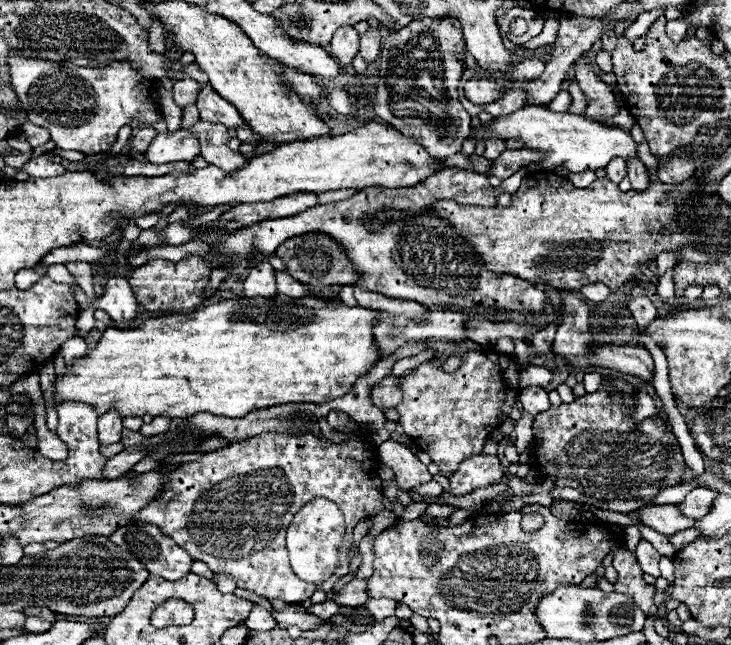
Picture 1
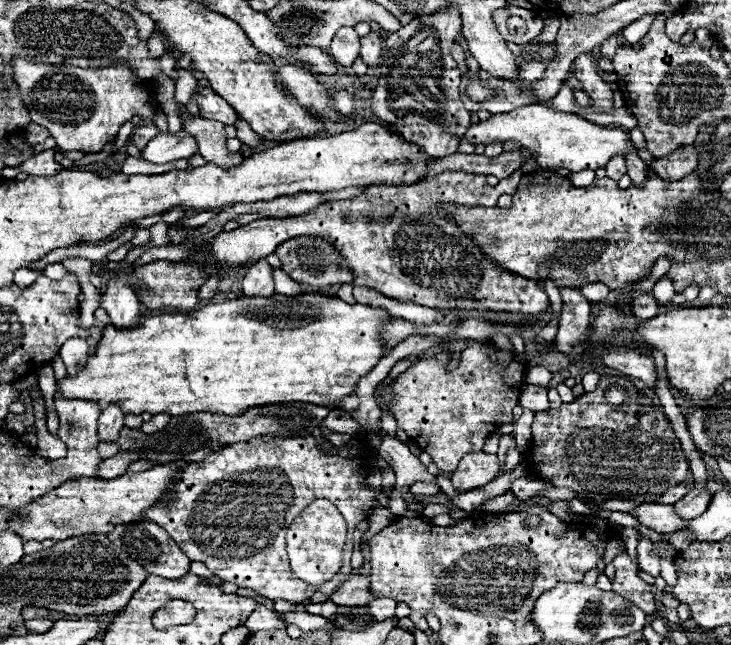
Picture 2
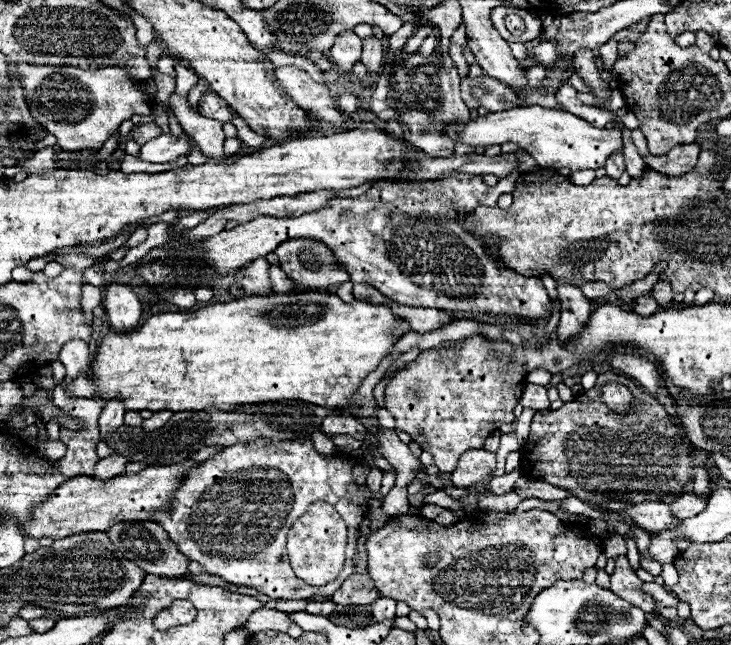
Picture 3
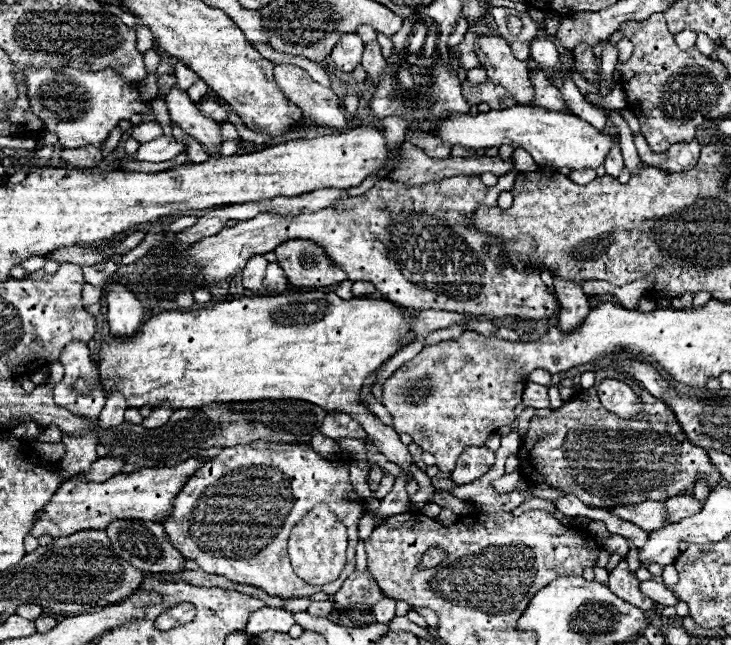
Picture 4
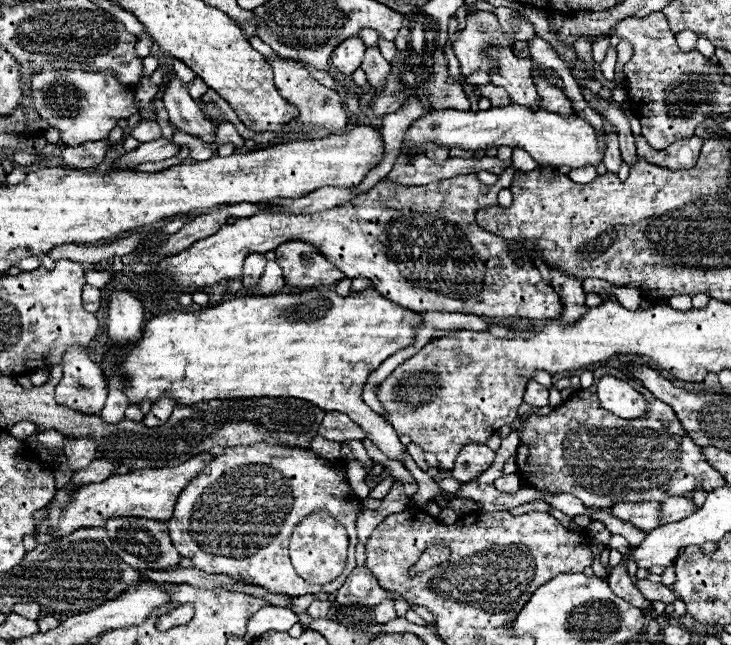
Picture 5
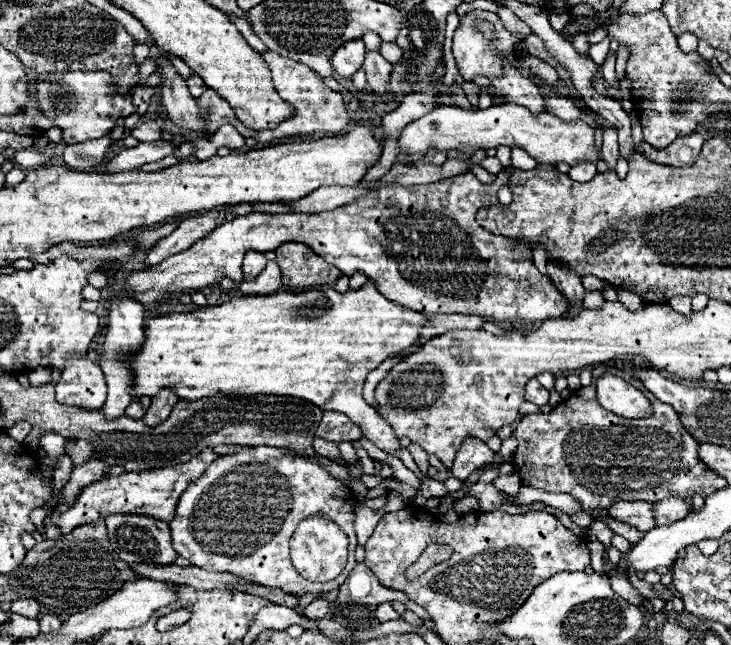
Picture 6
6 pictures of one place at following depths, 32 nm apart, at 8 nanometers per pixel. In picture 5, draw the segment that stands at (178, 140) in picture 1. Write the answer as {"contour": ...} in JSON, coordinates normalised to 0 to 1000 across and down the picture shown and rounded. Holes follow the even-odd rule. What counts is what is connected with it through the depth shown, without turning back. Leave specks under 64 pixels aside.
{"contour":[[[216,214],[216,217],[208,217],[208,220],[197,220],[186,233],[172,236],[170,242],[164,242],[156,251],[156,260],[159,264],[172,264],[175,257],[194,254],[194,251],[222,251],[222,248],[238,245],[246,236],[246,229],[249,226],[238,223],[230,214]]]}

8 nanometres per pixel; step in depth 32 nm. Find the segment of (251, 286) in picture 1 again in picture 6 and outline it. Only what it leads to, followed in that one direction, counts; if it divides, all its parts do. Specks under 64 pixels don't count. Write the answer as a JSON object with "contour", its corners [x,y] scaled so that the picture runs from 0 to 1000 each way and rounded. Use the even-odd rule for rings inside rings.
{"contour":[[[339,391],[334,397],[334,434],[347,434],[364,412],[364,397],[356,391]]]}

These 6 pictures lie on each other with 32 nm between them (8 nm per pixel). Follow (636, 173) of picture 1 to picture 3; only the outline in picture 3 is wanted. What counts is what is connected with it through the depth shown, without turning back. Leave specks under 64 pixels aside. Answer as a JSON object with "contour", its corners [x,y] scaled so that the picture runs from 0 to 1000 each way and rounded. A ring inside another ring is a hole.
{"contour":[[[845,192],[845,198],[854,205],[854,248],[856,248],[856,264],[859,264],[859,270],[862,270],[867,279],[873,279],[873,276],[878,276],[878,270],[881,270],[881,264],[884,264],[884,254],[881,254],[881,248],[876,245],[870,226],[867,226],[865,217],[862,217],[862,202],[854,198],[851,192]]]}

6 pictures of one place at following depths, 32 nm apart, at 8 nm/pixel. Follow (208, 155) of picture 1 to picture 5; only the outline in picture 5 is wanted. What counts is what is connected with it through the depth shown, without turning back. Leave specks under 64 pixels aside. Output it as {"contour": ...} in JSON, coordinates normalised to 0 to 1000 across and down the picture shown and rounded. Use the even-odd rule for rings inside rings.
{"contour":[[[233,124],[230,136],[222,146],[222,158],[233,177],[233,189],[241,192],[254,208],[274,214],[276,220],[293,223],[298,198],[290,192],[287,183],[276,177],[271,158],[265,158],[257,140],[246,130],[246,124]]]}

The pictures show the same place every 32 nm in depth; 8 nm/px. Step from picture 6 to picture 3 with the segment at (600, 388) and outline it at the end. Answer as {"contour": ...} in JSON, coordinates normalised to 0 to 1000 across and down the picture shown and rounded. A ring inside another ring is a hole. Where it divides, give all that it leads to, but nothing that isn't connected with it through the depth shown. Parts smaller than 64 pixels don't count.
{"contour":[[[832,592],[829,598],[824,598],[824,620],[832,633],[840,633],[840,639],[859,642],[867,617],[856,598],[845,592]]]}

